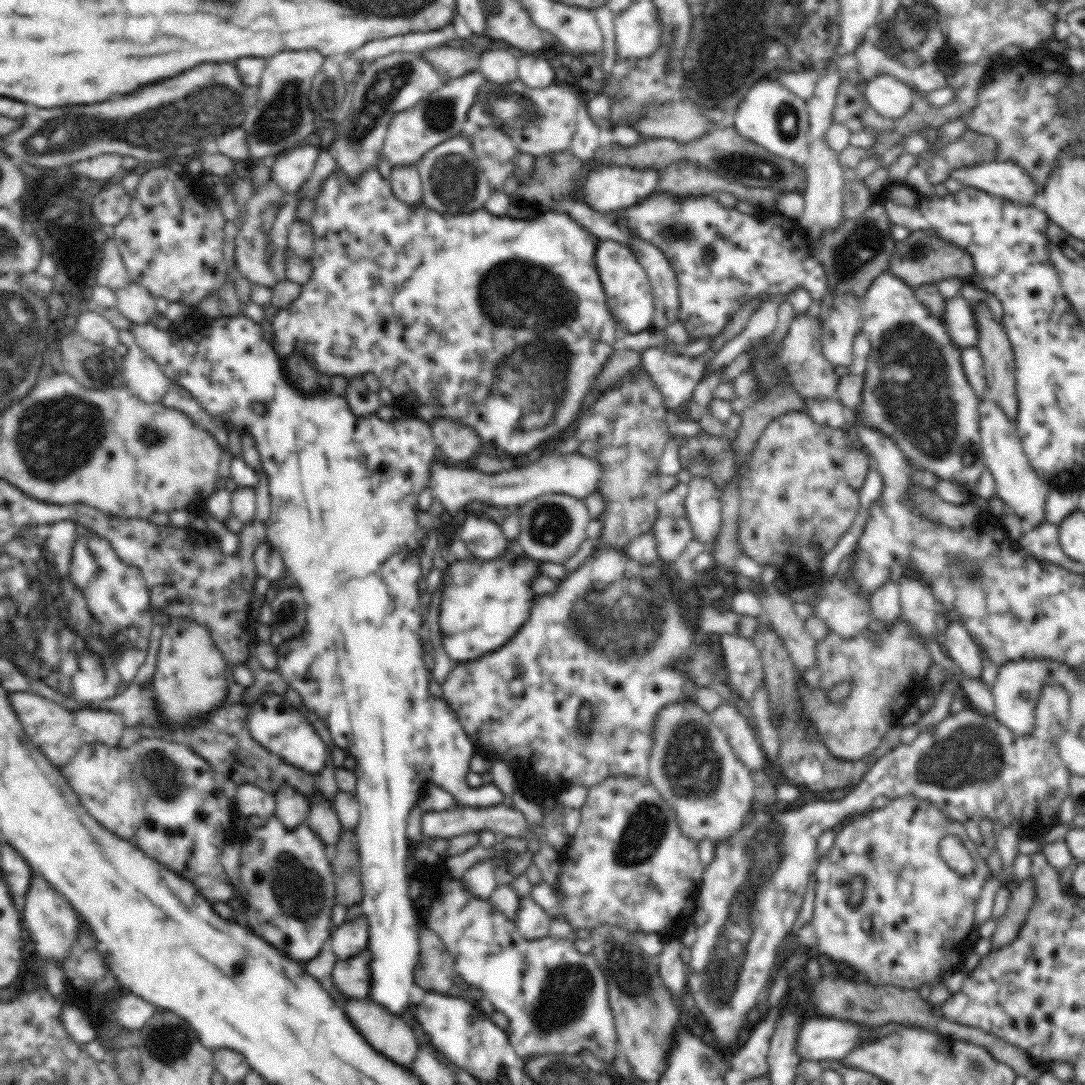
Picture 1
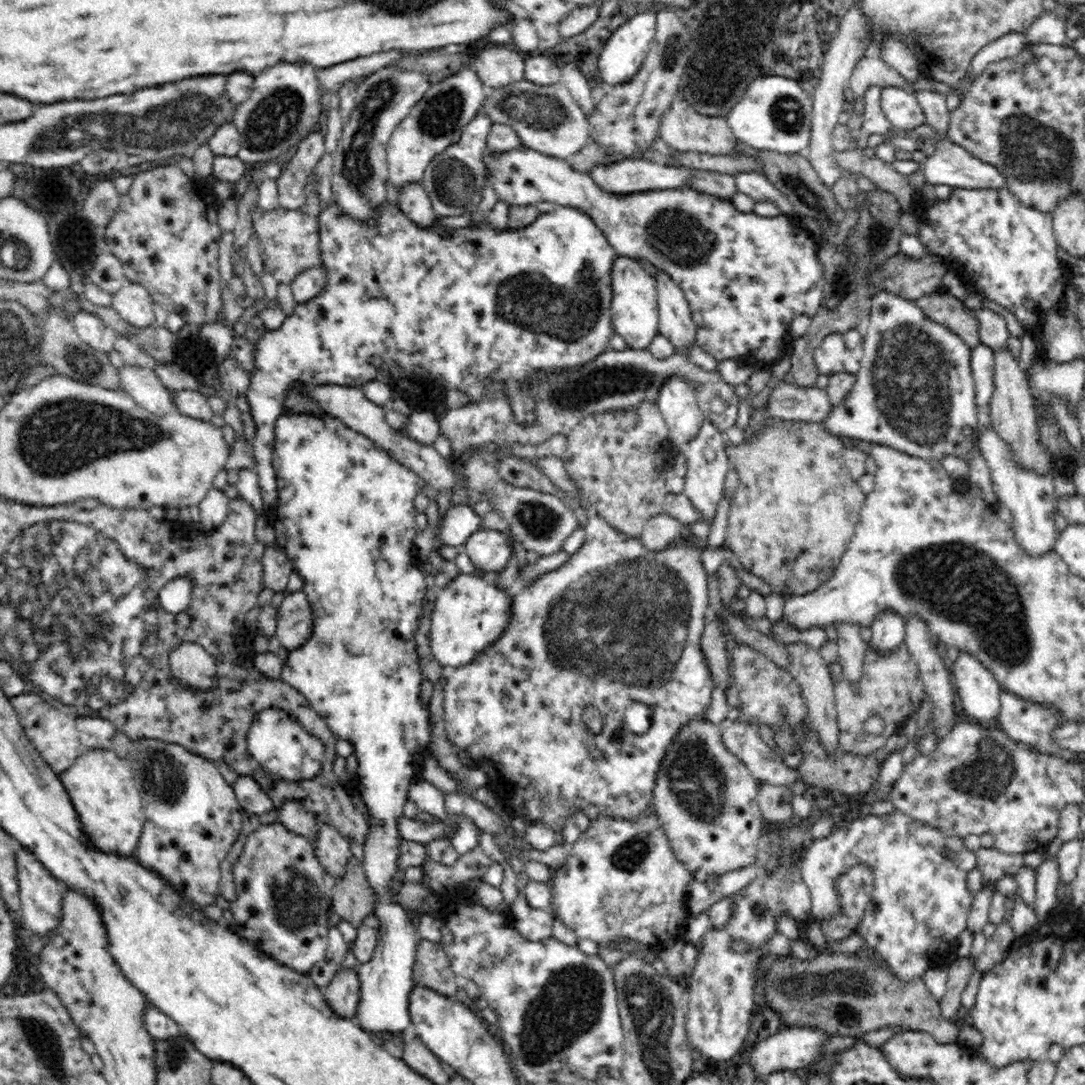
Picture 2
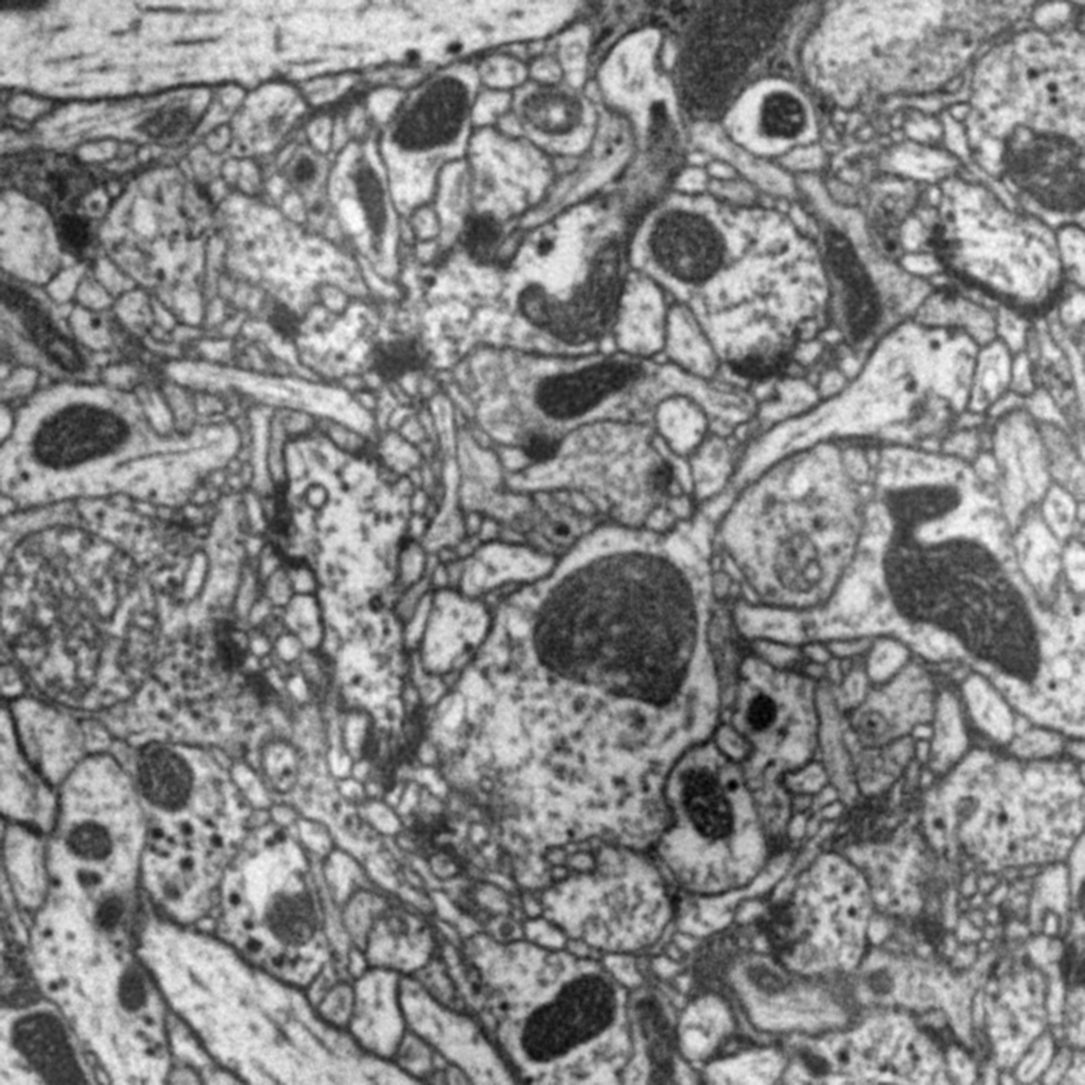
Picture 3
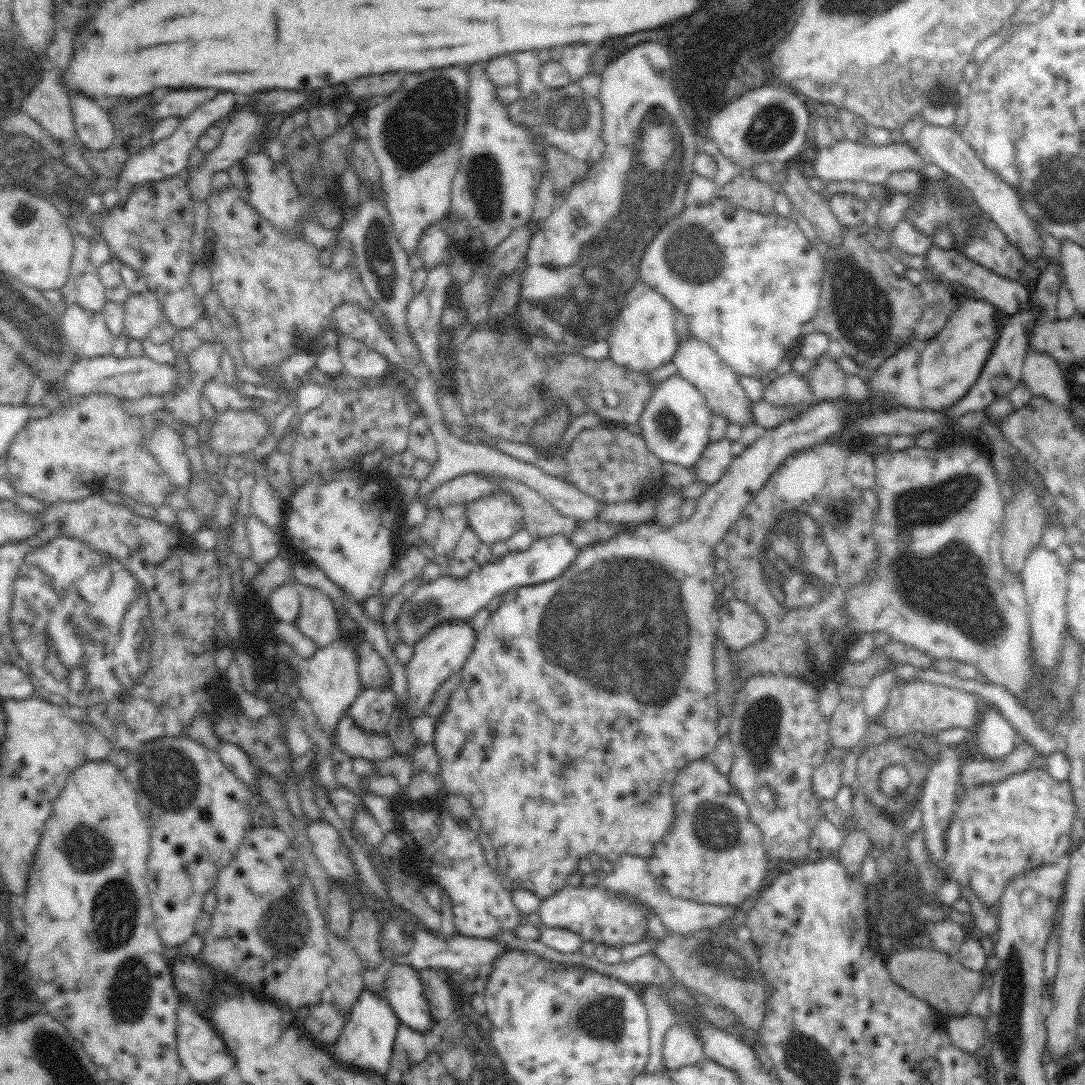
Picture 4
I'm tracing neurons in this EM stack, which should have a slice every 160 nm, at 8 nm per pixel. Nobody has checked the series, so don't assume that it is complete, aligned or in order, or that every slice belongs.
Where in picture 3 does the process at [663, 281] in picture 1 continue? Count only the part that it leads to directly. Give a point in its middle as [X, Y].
[687, 346]

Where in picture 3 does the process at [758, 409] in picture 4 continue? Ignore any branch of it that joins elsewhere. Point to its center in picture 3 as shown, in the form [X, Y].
[525, 410]

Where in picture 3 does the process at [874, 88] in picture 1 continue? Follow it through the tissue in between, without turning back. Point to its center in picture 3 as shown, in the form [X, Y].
[927, 129]

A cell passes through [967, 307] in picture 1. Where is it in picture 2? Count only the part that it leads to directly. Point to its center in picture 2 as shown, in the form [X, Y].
[994, 333]

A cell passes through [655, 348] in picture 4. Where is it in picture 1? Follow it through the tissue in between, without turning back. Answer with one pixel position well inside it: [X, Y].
[630, 299]

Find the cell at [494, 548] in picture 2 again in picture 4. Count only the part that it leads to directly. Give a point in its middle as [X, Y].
[447, 599]

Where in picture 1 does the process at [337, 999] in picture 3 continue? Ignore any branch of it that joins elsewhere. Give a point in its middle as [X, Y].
[351, 976]

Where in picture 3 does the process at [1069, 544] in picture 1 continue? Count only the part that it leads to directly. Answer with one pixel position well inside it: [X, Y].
[1083, 567]

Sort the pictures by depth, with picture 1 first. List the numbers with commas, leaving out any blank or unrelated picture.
1, 2, 3, 4

